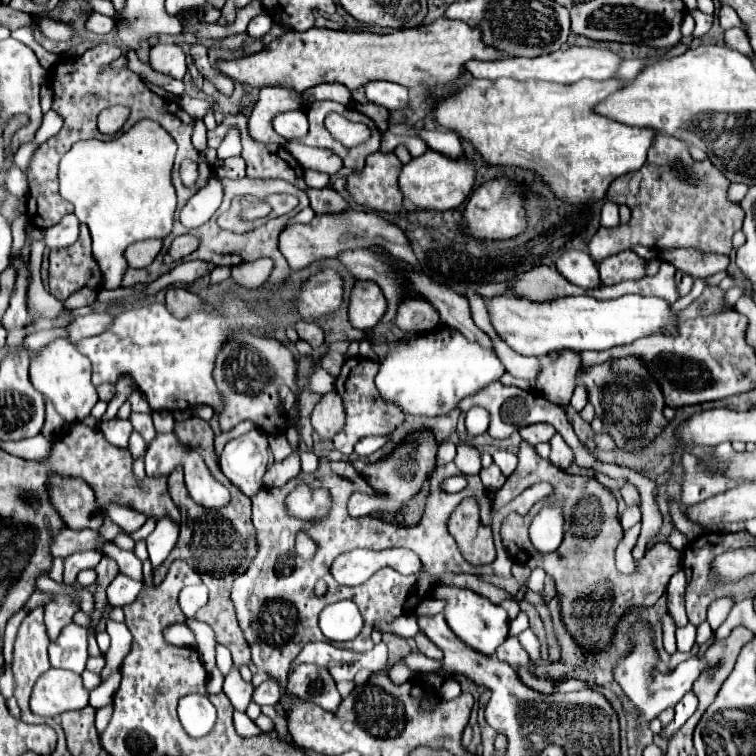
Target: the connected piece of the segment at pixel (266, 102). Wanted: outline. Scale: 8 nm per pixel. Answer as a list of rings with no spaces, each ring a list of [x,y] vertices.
[[[265,86],[265,88],[261,88],[259,100],[255,102],[255,106],[251,110],[251,116],[249,116],[249,134],[253,136],[253,140],[257,140],[261,144],[271,142],[271,144],[283,146],[285,142],[273,130],[271,120],[279,112],[299,108],[301,106],[299,98],[301,96],[297,92],[281,88],[281,86]]]

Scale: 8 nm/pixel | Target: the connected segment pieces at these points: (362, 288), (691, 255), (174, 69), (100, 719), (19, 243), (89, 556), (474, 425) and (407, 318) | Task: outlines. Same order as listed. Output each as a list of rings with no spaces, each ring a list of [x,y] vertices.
[[[359,280],[351,292],[349,320],[355,328],[371,330],[375,328],[387,312],[387,300],[375,282]]]
[[[665,248],[659,254],[663,260],[669,260],[677,270],[691,274],[693,278],[707,278],[715,272],[727,270],[729,256],[705,254],[697,248]]]
[[[155,44],[151,48],[149,64],[153,70],[173,78],[183,78],[187,72],[185,52],[179,44]]]
[[[107,704],[107,706],[103,706],[103,708],[97,710],[97,730],[99,730],[99,732],[109,724],[111,712],[113,712],[113,706],[111,706],[111,704]]]
[[[25,214],[19,215],[11,226],[12,230],[12,248],[11,248],[11,262],[13,261],[13,256],[15,252],[21,250],[24,246],[26,235],[25,235],[25,227],[28,223],[28,218]]]
[[[81,550],[81,552],[75,552],[71,556],[65,558],[65,570],[63,574],[67,574],[69,578],[77,578],[79,570],[85,570],[85,568],[95,568],[101,560],[101,554],[97,550]]]
[[[467,414],[465,422],[467,422],[467,430],[469,430],[471,434],[477,436],[477,434],[487,432],[487,426],[489,426],[489,414]]]
[[[407,298],[403,304],[399,304],[395,322],[401,330],[425,332],[439,326],[439,314],[423,298]]]

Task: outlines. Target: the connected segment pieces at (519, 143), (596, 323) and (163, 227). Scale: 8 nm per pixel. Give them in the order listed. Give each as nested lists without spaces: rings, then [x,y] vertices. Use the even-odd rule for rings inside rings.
[[[471,80],[457,96],[439,100],[435,120],[467,138],[489,164],[531,168],[543,176],[555,196],[569,204],[601,200],[611,182],[639,170],[657,134],[655,128],[637,128],[613,122],[595,112],[595,106],[621,90],[625,80],[581,80],[575,84]]]
[[[627,294],[615,300],[567,296],[553,302],[531,302],[515,296],[495,296],[487,308],[491,324],[499,336],[523,356],[543,356],[553,350],[609,350],[613,346],[633,344],[645,336],[677,336],[679,332],[677,312],[667,300],[655,296]]]
[[[141,120],[131,130],[123,132],[115,140],[81,140],[77,142],[59,164],[59,182],[61,196],[69,200],[75,208],[77,218],[87,224],[93,240],[93,256],[99,262],[99,256],[105,266],[101,266],[103,288],[115,290],[121,286],[121,280],[127,270],[125,250],[137,240],[147,238],[165,238],[173,230],[173,214],[177,208],[175,188],[171,184],[171,166],[177,152],[177,144],[171,134],[153,120]]]

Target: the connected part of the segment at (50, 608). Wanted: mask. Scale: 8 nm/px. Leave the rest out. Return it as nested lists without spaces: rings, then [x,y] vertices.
[[[55,596],[45,606],[45,626],[51,640],[61,634],[61,628],[73,622],[75,612],[79,612],[79,602],[71,596]]]

